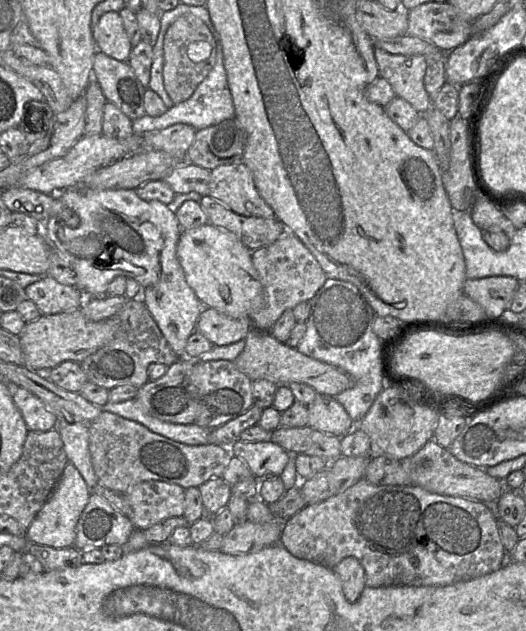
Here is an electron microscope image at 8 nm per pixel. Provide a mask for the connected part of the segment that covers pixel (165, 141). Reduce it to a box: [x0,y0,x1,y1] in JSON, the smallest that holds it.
[144,123,196,156]

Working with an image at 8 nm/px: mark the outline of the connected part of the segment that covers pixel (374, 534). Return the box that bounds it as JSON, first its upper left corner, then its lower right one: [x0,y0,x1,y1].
[279,478,506,587]

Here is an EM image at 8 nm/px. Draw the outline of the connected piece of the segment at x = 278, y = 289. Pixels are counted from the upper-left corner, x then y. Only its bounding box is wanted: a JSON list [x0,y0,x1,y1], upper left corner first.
[249,232,327,331]

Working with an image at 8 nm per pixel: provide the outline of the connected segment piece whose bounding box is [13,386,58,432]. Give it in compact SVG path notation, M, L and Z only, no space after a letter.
M19 386L13 391L13 400L29 430L46 432L56 428L58 417L31 391Z

